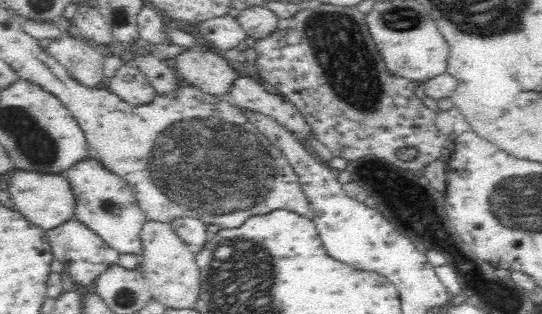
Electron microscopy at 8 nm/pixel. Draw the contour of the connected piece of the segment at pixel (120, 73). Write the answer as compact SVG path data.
M130 64L122 65L114 76L106 79L105 87L132 106L148 104L156 96L146 77Z

